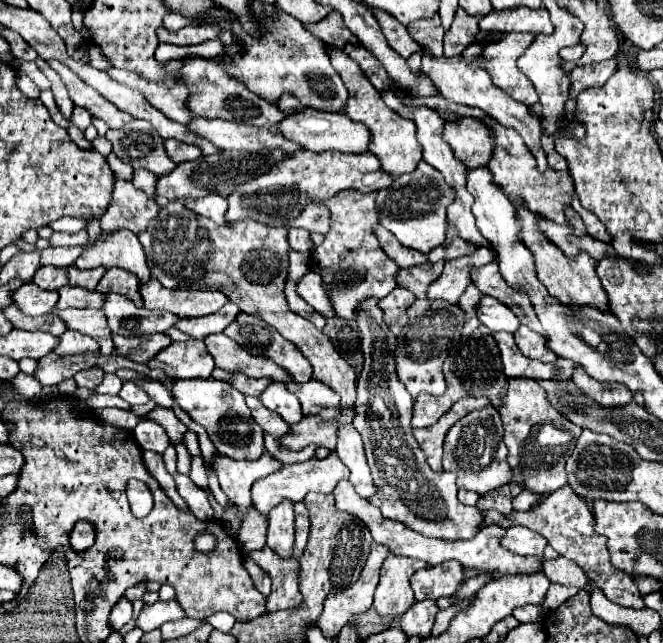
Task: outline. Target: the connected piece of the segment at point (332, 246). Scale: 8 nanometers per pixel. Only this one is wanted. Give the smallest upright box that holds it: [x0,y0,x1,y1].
[310,190,398,318]

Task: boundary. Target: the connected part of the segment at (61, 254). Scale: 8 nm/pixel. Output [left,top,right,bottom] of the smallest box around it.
[40,246,88,268]

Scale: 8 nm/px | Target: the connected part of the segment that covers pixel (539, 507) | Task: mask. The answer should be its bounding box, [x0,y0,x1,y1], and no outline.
[484,484,644,608]

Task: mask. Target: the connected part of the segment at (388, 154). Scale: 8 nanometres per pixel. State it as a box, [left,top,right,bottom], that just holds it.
[330,46,422,176]

